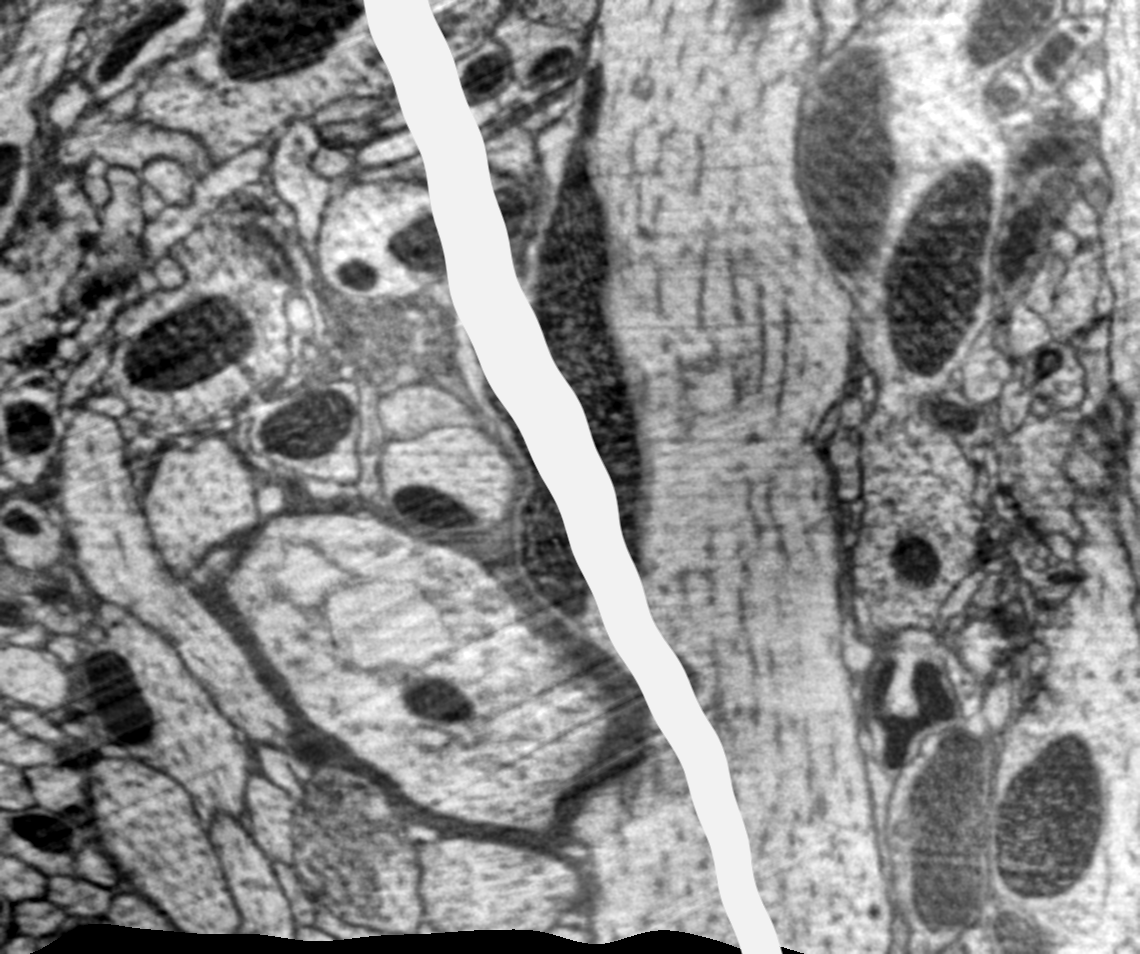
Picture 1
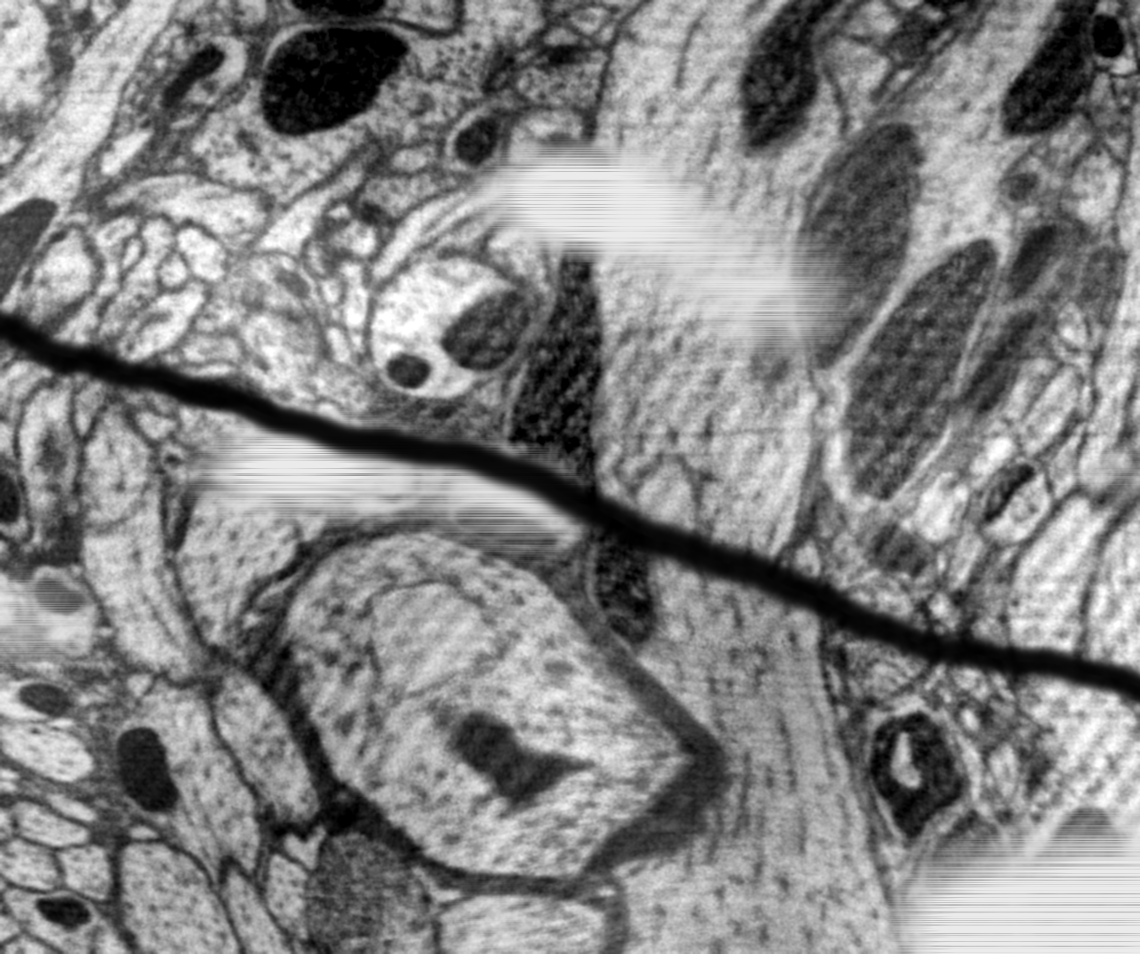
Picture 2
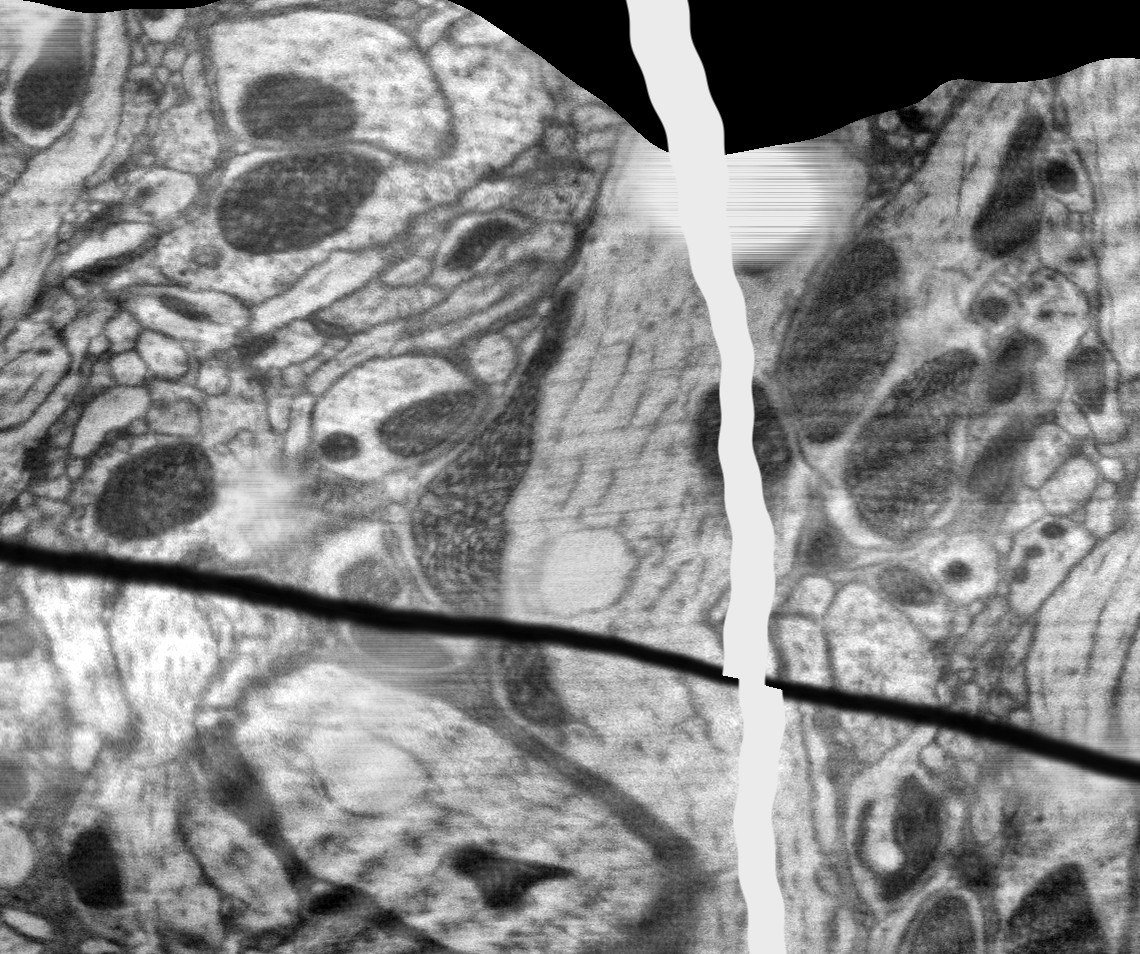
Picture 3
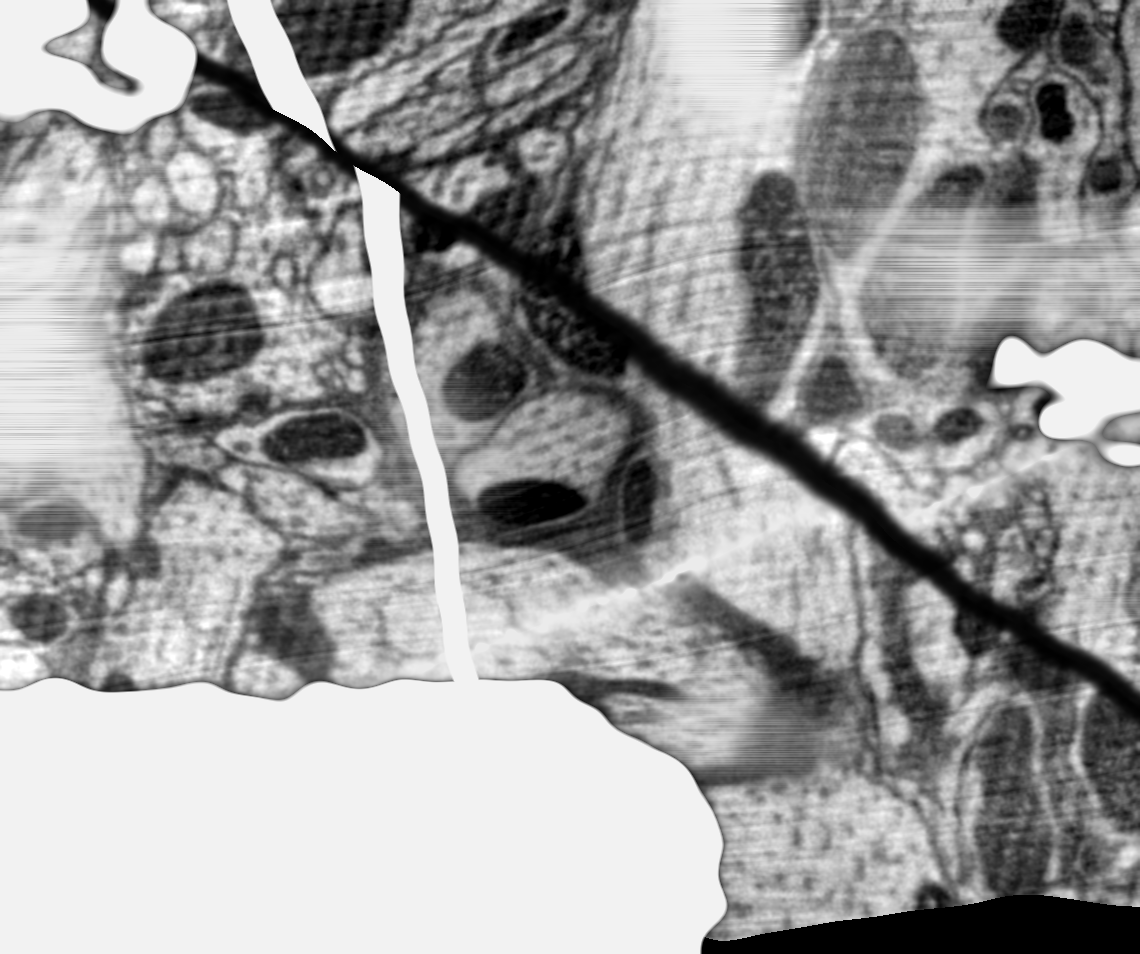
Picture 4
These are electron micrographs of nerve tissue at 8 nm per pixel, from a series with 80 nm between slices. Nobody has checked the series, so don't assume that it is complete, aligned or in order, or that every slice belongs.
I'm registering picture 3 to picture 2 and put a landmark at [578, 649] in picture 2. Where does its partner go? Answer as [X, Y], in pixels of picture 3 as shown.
[513, 770]

